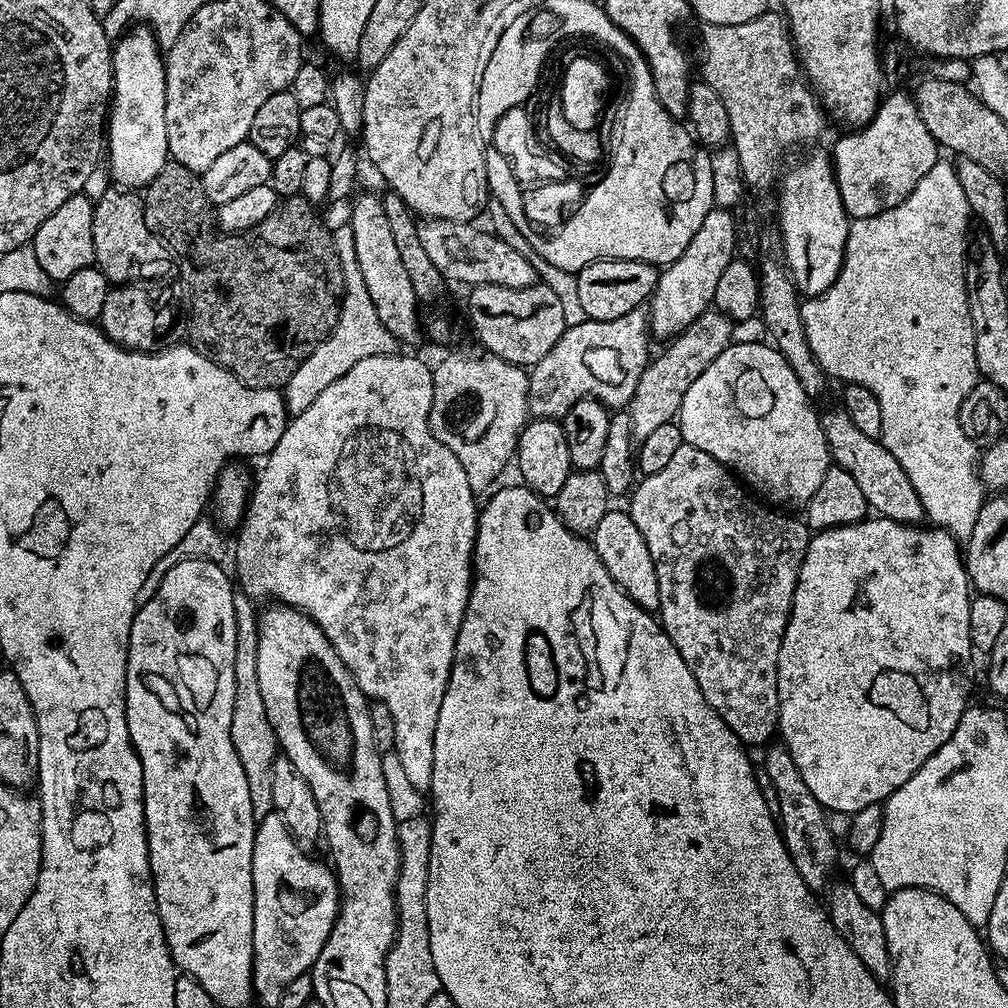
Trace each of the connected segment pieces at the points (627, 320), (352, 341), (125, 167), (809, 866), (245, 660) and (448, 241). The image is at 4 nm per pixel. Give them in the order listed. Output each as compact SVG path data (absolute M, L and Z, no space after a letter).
M641 306L630 310L630 314L622 314L622 318L609 320L589 320L585 318L581 324L570 324L565 327L562 338L538 363L531 365L528 372L528 411L536 418L562 418L582 398L589 396L600 400L609 410L627 409L634 398L634 390L638 386L638 378L642 378L644 367L648 364L648 309Z
M344 226L334 232L334 256L340 259L340 272L344 275L344 300L339 301L336 323L309 356L290 374L290 378L282 386L284 405L292 416L302 414L309 406L314 406L314 398L330 386L330 382L338 382L350 366L362 362L362 358L375 356L395 356L398 352L398 342L382 326L378 318L378 310L374 310L374 302L370 302L370 290L366 290L366 282L362 282L362 270L358 266L358 258L354 250L354 238L351 227Z
M132 26L119 39L115 41L112 49L112 99L110 101L110 111L108 123L106 125L106 168L110 173L111 179L119 187L125 190L140 190L149 184L162 170L162 166L169 163L168 143L166 142L166 74L164 73L165 57L162 49L158 45L156 36L148 26Z
M769 743L766 751L768 753L764 756L762 770L770 774L770 779L774 781L774 794L778 798L778 810L775 815L778 817L780 836L784 839L786 850L798 874L802 874L802 882L806 882L808 888L827 889L833 879L832 871L836 868L838 844L837 837L830 834L830 826L826 826L828 812L818 802L818 798L810 794L810 786L802 782L802 774L798 774L798 766L794 766L794 758L790 758L790 750L785 748L783 743Z
M236 613L236 653L234 654L234 714L232 715L232 741L234 750L238 750L238 758L242 762L242 770L246 770L246 778L250 786L250 806L256 817L273 815L272 795L270 794L270 774L272 763L278 755L276 735L270 726L270 718L266 718L266 706L262 703L262 690L258 690L258 634L260 626L257 613Z
M421 219L417 223L418 238L422 238L422 246L430 257L430 262L438 266L445 281L457 280L460 284L475 286L478 284L497 284L503 288L529 288L537 283L538 277L534 266L518 254L506 242L499 240L491 231L483 232L472 222L462 220L430 220Z

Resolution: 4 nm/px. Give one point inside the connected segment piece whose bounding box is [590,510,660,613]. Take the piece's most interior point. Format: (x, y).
(616, 540)

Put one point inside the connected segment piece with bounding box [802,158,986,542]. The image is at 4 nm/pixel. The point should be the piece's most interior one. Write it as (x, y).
(896, 320)

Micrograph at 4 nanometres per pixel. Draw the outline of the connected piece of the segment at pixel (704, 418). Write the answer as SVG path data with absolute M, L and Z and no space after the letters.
M771 343L729 346L726 350L722 350L722 354L718 354L718 358L714 358L714 362L710 362L710 366L706 366L706 370L702 370L702 374L698 374L698 378L694 378L690 390L686 390L686 398L682 398L678 423L682 430L684 443L694 446L698 450L703 450L705 454L710 454L719 464L723 464L729 472L739 477L749 489L757 488L757 490L752 490L759 493L769 505L800 504L800 506L804 506L807 505L810 498L814 498L814 490L818 490L822 478L826 478L826 470L832 464L832 455L828 449L826 434L820 425L821 413L816 412L816 408L812 404L815 403L806 394L806 390L802 390L802 382L798 382L794 370L790 370L786 358L782 358L782 354Z

